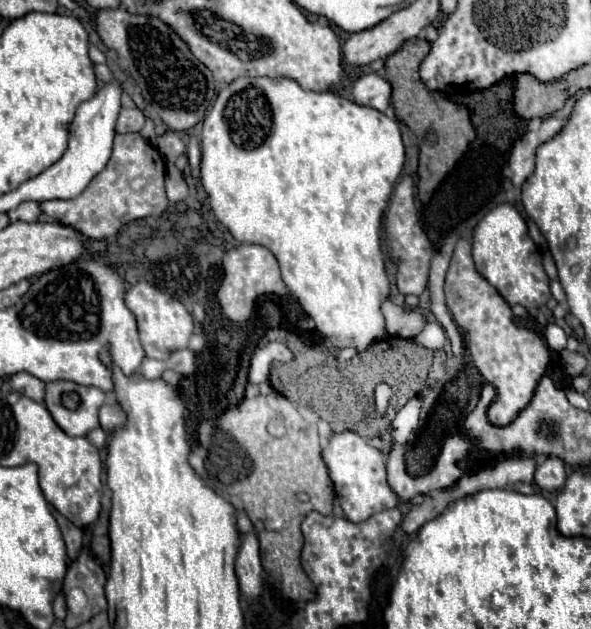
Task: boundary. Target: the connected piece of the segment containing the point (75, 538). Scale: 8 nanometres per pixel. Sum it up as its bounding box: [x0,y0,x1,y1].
[52,509,82,559]

